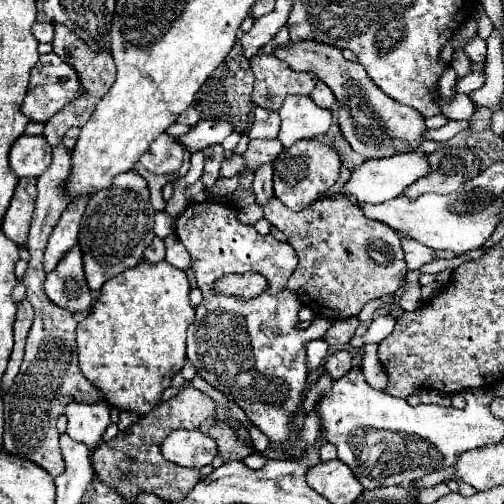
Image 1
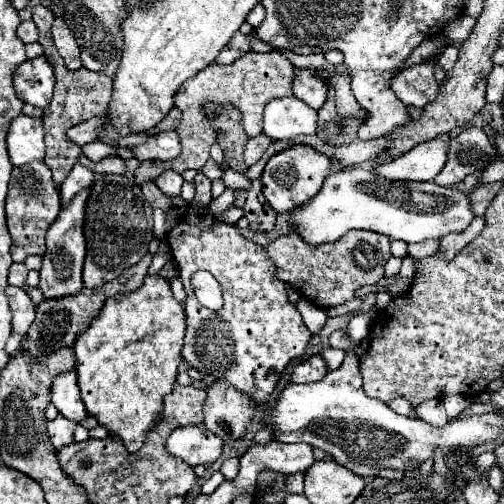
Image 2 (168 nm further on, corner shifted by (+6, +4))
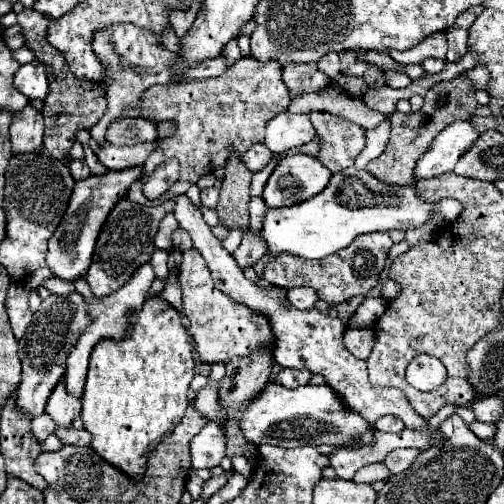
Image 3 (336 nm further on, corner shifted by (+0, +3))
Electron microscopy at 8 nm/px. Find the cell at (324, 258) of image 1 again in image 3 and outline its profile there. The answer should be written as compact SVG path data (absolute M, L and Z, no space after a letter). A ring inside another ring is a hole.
M385 232L375 234L361 234L351 242L351 246L327 256L327 260L305 260L295 258L293 254L279 254L279 258L271 258L265 266L263 278L281 288L295 288L295 286L311 286L317 296L329 304L341 304L353 296L367 294L371 288L379 284L379 276L385 268L387 254L393 246L393 240Z

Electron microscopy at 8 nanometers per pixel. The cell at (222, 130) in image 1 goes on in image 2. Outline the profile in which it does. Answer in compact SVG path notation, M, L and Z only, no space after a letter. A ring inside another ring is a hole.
M163 131L153 137L149 137L145 143L129 147L133 157L139 161L145 159L161 159L169 161L181 153L181 141L177 141L177 131Z

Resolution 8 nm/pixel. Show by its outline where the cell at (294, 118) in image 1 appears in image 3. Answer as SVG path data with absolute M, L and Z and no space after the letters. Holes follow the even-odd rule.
M281 112L275 118L271 118L265 128L265 144L273 154L303 146L313 136L315 128L311 126L309 114Z

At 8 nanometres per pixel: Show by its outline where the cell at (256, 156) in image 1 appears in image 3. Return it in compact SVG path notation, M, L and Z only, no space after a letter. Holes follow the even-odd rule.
M259 142L259 144L251 146L251 150L247 150L247 154L243 156L243 162L251 172L259 172L271 158L273 158L273 152L267 150L267 146L263 142Z

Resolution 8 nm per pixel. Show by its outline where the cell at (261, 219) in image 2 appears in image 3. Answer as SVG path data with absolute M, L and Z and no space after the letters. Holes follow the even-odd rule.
M247 226L241 246L233 252L233 258L237 260L239 268L245 268L245 266L253 266L265 252L267 252L267 244L263 242L261 232L253 232L251 226Z

